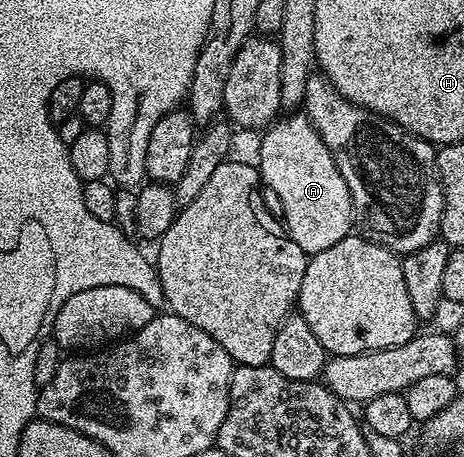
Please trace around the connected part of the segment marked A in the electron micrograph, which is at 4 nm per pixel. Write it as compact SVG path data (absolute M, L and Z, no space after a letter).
M292 112L273 121L263 131L262 137L258 174L263 185L276 193L280 201L279 213L292 242L298 244L305 255L311 256L331 248L338 244L338 240L353 233L350 188L346 188L346 180L342 180L342 172L338 172L338 164L334 164L334 156L330 156L330 148L322 144L322 136L318 136L307 114Z

